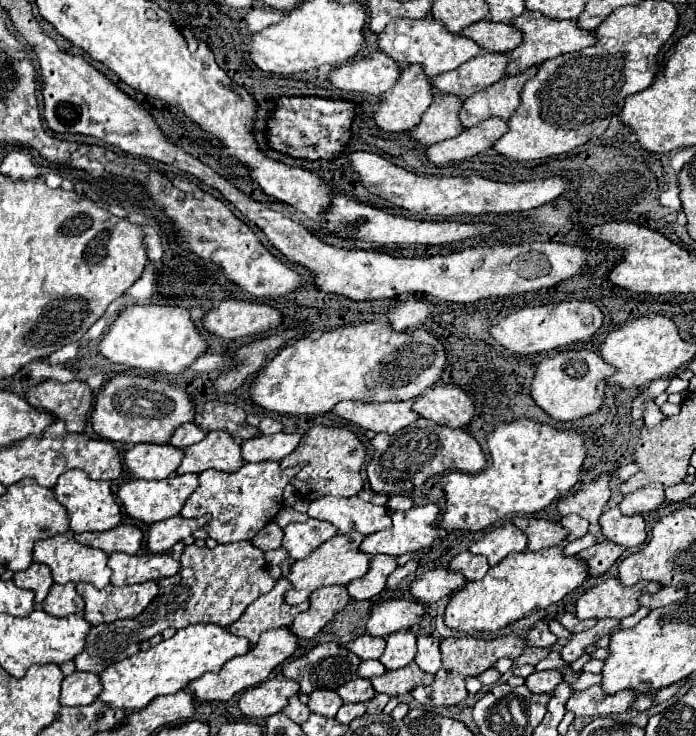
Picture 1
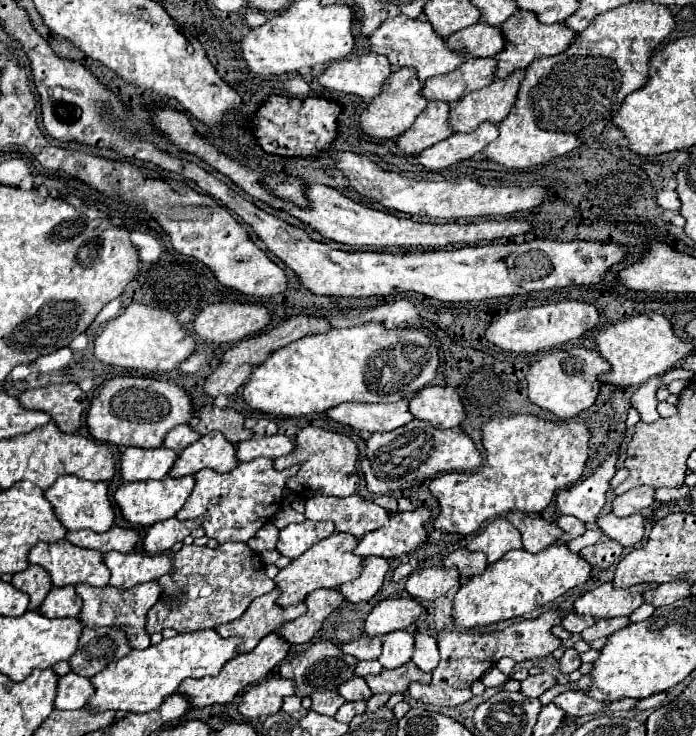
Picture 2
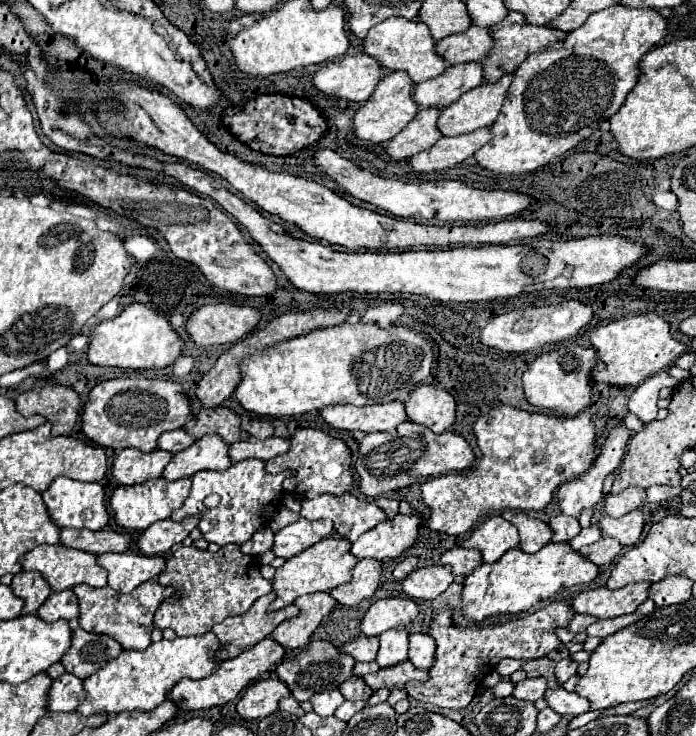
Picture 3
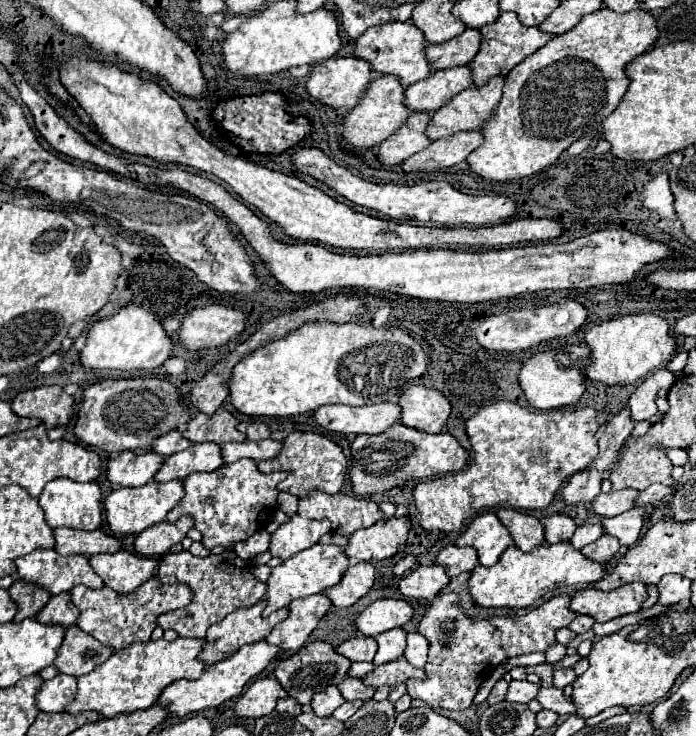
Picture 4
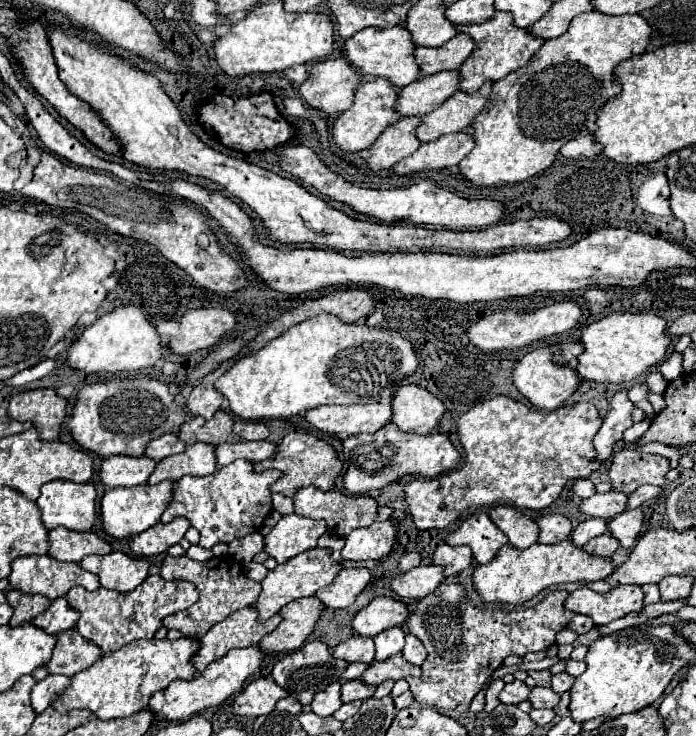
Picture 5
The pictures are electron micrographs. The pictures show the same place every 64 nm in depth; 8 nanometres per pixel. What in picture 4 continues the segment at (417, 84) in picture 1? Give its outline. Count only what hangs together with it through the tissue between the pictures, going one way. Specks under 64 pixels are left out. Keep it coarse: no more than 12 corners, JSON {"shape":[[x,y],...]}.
{"shape":[[376,76],[342,118],[354,148],[372,148],[408,118],[404,86]]}

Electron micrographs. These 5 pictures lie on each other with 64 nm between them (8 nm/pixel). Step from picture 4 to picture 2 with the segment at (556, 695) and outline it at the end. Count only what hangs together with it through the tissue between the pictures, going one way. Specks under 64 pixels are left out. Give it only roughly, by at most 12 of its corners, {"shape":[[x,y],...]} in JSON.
{"shape":[[582,690],[562,692],[552,700],[566,716],[598,714],[598,702]]}

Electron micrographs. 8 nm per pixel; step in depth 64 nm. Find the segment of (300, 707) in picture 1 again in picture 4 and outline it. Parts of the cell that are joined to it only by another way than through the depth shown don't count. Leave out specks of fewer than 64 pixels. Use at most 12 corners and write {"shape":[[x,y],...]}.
{"shape":[[294,698],[278,700],[276,710],[290,716],[302,714]]}

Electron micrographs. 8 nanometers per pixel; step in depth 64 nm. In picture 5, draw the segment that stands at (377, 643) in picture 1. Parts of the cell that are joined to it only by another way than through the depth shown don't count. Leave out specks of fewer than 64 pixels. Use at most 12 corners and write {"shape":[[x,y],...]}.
{"shape":[[350,636],[332,656],[346,662],[374,660],[374,642],[366,636]]}

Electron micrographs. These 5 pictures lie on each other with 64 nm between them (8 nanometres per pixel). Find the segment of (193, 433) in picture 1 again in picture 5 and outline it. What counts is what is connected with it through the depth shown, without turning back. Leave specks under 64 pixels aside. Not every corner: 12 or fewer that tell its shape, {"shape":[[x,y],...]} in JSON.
{"shape":[[164,434],[148,444],[144,456],[158,462],[184,452],[176,434]]}

